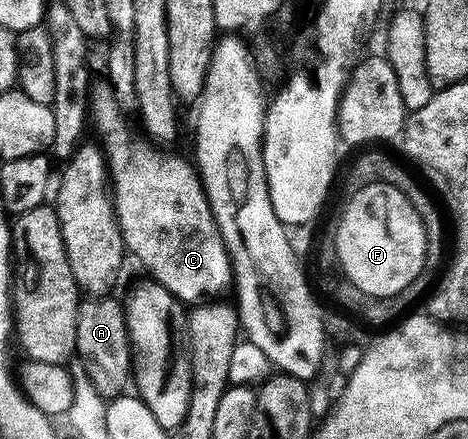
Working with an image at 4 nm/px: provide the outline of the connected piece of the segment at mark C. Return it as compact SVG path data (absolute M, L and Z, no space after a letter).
M168 156L160 161L144 160L133 172L117 171L120 173L114 176L114 207L127 251L136 255L137 262L152 275L149 277L155 283L161 284L177 301L184 303L185 300L192 306L203 296L216 296L223 288L231 289L234 281L232 260L216 225L216 217L208 206L208 195L197 171L189 161L188 164Z

